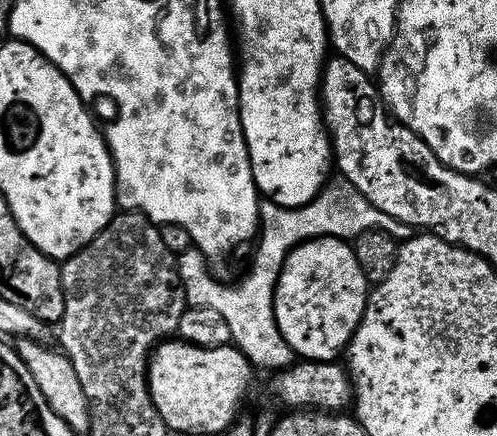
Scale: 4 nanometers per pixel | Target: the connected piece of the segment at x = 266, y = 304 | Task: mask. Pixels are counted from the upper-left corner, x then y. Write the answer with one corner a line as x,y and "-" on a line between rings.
342,177
334,179
303,207
279,207
270,201
260,202
260,228
257,232
258,242
254,244
255,256
251,259
247,276
240,283
222,283
214,279
207,268
207,256
199,251
183,251
177,256
187,306
217,309
217,313
225,317
225,325
229,325
231,343
243,352
252,368
264,367
270,373
278,373
293,362
291,346
285,341
275,320
275,283
279,280
287,254
298,243
304,243
307,239
320,239
323,235
334,235
337,239
351,241
366,231
384,231
396,241
402,241
412,239
417,233
416,228
371,205
349,180

